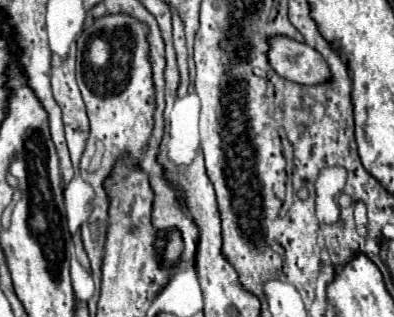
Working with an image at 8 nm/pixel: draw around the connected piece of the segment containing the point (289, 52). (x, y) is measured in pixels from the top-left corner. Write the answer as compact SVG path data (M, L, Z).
M285 36L269 38L269 44L271 44L269 62L279 76L307 86L331 80L327 62L311 46L295 42Z

